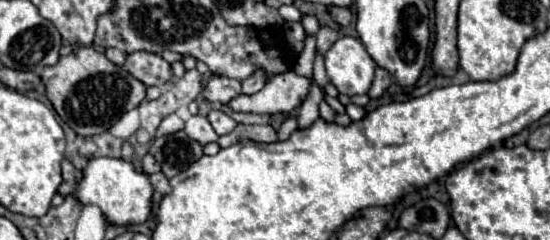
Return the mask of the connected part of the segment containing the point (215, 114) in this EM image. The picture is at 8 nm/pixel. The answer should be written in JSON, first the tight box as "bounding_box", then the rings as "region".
{"bounding_box":[207,110,237,136],"region":[[[211,110],[207,118],[209,118],[209,122],[211,122],[213,130],[215,130],[219,136],[223,136],[223,134],[229,134],[229,132],[231,132],[231,130],[237,126],[237,122],[235,122],[231,116],[223,114],[221,110]]]}

